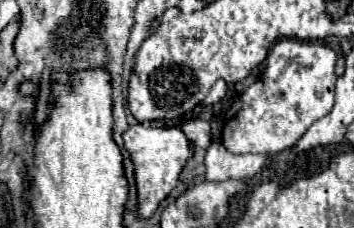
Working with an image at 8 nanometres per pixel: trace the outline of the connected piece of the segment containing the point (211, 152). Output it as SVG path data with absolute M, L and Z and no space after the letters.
M213 141L205 155L205 175L209 181L227 181L227 179L251 179L263 169L269 169L271 155L235 155L225 149L223 143Z

